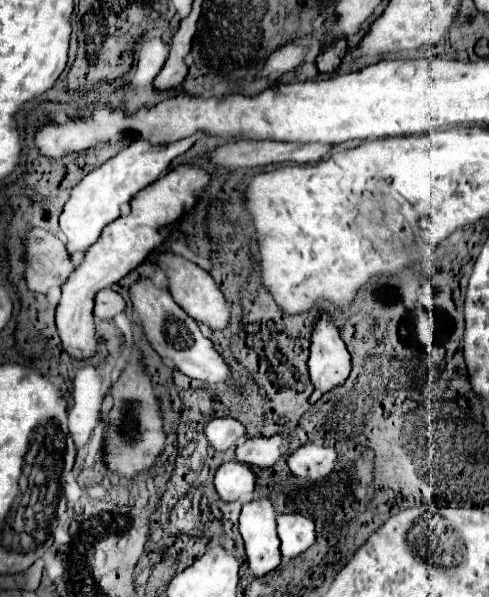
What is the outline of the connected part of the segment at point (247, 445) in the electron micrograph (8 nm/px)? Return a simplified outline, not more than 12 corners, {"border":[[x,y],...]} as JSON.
{"border":[[284,436],[244,438],[236,460],[268,468],[282,458]]}

